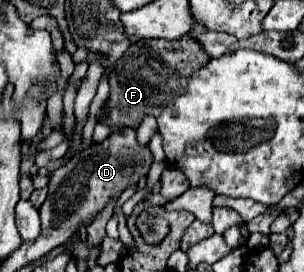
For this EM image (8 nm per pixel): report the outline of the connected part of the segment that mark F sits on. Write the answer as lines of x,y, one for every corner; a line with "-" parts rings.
184,36
182,40
176,40
176,42
170,42
170,40
138,40
138,42
134,42
126,50
126,54
114,64
114,68
110,72
110,96
108,96
110,110
102,118
102,122
108,126
124,124
124,126
136,128
144,116
158,118
158,114
162,114
162,108
166,104
170,104
172,98
186,92
186,84
196,74
196,70
202,68
206,62
210,62
210,56
206,54
206,50
202,50
202,46
198,46
198,40
192,36

